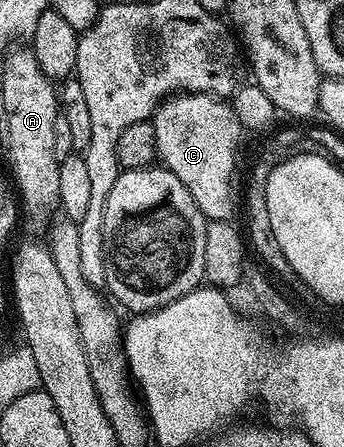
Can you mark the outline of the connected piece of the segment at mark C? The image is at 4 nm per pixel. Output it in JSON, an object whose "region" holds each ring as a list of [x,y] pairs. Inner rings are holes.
{"region":[[[185,92],[168,96],[153,117],[155,125],[155,150],[162,167],[169,169],[193,194],[193,202],[208,220],[231,220],[235,212],[235,200],[231,197],[231,179],[235,176],[235,151],[239,148],[241,125],[235,117],[234,107],[226,99],[206,96],[203,92]]]}

